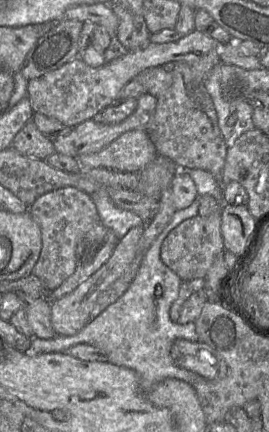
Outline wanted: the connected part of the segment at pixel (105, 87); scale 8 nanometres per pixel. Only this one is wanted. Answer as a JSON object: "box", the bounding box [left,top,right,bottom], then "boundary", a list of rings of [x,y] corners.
{"box":[27,29,218,127],"boundary":[[[194,29],[174,42],[162,44],[150,42],[142,49],[129,50],[100,67],[91,67],[80,58],[75,58],[54,71],[29,80],[27,96],[33,113],[41,113],[66,126],[75,127],[94,118],[97,113],[111,105],[124,86],[143,70],[163,66],[171,61],[194,63],[217,45],[218,42],[203,30]]]}

